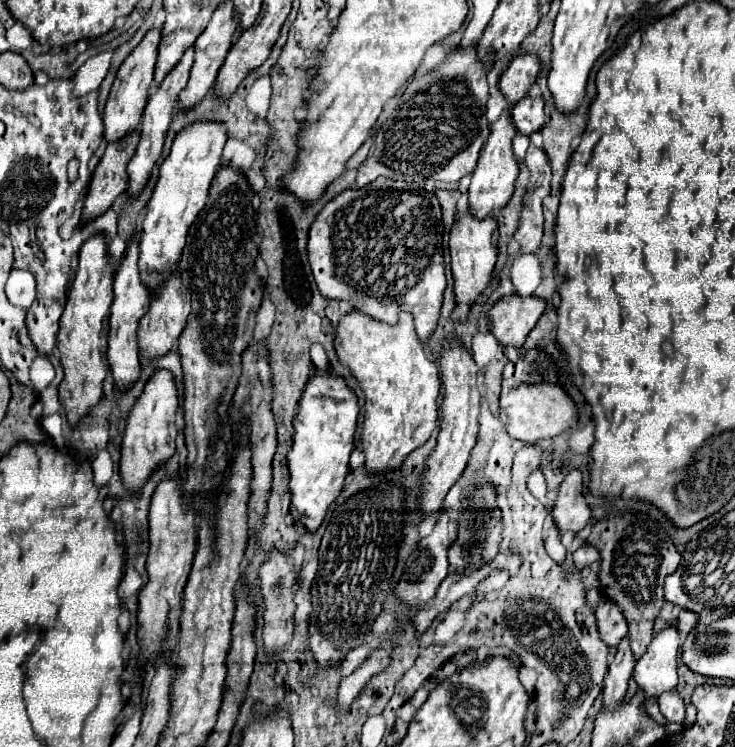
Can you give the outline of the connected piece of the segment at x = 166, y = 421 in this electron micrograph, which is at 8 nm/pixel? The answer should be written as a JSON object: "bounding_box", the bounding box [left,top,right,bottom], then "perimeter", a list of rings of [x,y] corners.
{"bounding_box":[120,370,178,492],"perimeter":[[[158,370],[152,380],[146,384],[144,394],[128,416],[126,434],[122,440],[122,458],[120,458],[120,476],[126,490],[138,492],[150,478],[150,474],[168,462],[176,452],[174,440],[178,434],[176,428],[176,408],[178,408],[178,390],[168,370]]]}

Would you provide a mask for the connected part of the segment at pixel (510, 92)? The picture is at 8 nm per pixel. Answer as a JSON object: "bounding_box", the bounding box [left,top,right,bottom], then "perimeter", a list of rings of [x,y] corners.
{"bounding_box":[498,54,540,104],"perimeter":[[[518,54],[514,60],[510,60],[508,68],[502,72],[498,80],[502,96],[510,104],[518,102],[528,94],[528,88],[534,84],[538,72],[540,72],[540,62],[534,54]]]}

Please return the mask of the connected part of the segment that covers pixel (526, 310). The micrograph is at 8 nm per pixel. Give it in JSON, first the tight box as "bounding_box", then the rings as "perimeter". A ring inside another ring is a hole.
{"bounding_box":[488,296,546,348],"perimeter":[[[502,296],[488,312],[490,332],[502,346],[520,348],[528,332],[536,326],[544,308],[546,302],[536,296]]]}

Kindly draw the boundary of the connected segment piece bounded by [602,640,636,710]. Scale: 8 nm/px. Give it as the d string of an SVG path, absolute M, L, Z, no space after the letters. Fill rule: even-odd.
M626 640L618 646L618 652L614 654L612 664L608 668L608 674L604 678L604 694L602 694L604 708L614 710L624 700L634 664L636 664L636 660L630 652L630 640Z

